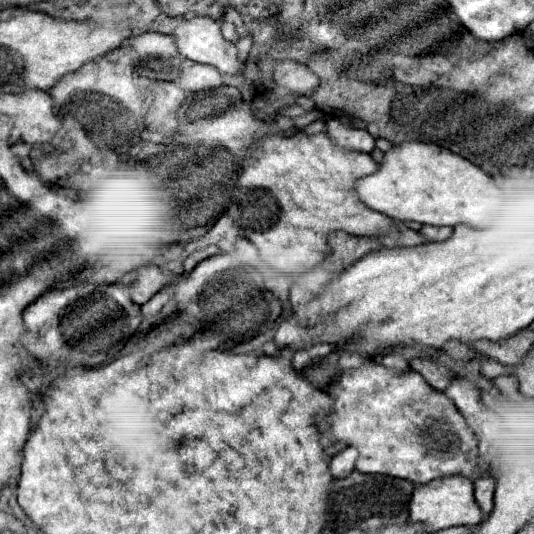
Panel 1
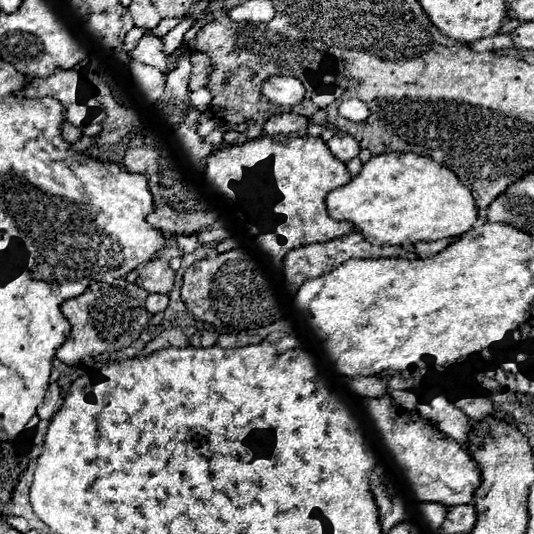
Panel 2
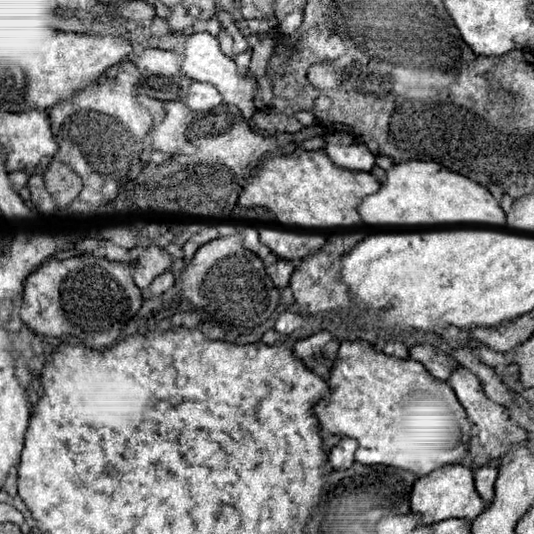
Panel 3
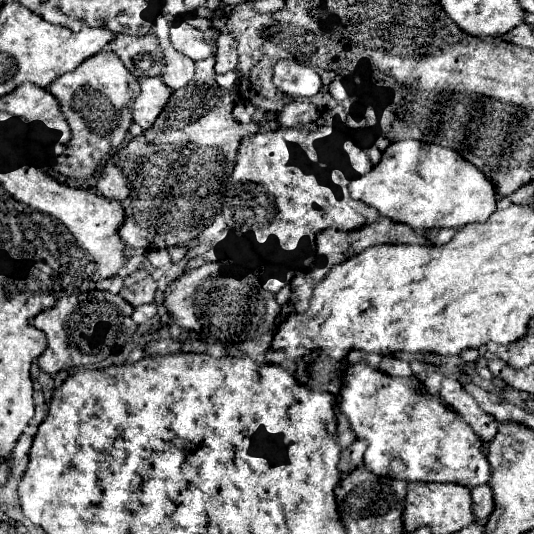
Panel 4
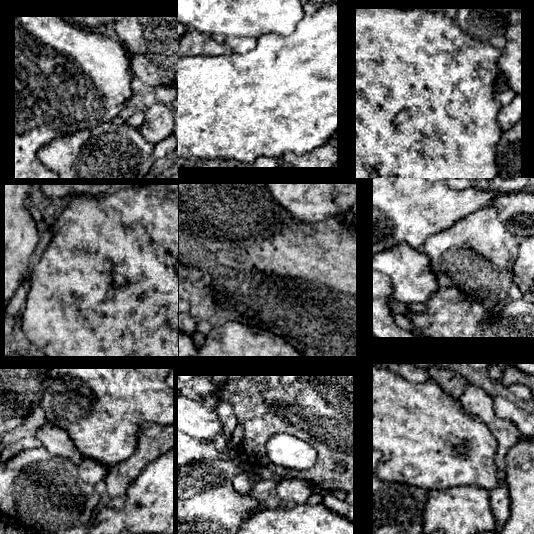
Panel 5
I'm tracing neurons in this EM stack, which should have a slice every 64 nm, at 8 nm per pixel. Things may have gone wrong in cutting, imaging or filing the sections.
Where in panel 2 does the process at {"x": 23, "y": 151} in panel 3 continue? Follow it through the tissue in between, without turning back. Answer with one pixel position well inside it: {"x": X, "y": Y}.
{"x": 68, "y": 86}

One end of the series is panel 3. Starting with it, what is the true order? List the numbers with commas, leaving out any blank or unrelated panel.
3, 1, 5, 4, 2

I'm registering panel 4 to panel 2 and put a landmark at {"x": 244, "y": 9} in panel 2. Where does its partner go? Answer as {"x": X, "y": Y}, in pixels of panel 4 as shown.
{"x": 259, "y": 0}

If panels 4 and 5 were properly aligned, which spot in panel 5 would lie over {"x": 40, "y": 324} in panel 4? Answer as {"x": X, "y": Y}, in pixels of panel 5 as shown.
{"x": 54, "y": 162}

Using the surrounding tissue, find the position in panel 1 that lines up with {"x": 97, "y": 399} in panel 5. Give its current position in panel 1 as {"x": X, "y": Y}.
{"x": 281, "y": 208}

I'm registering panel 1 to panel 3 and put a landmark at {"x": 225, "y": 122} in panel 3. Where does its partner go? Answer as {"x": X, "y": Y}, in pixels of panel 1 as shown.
{"x": 226, "y": 104}

